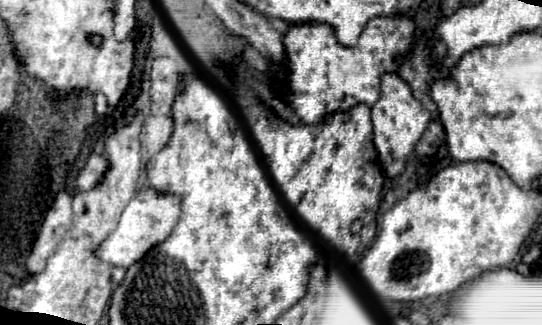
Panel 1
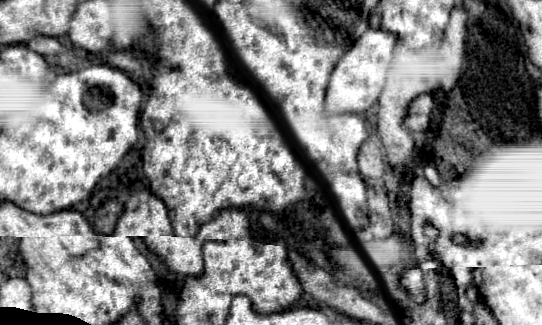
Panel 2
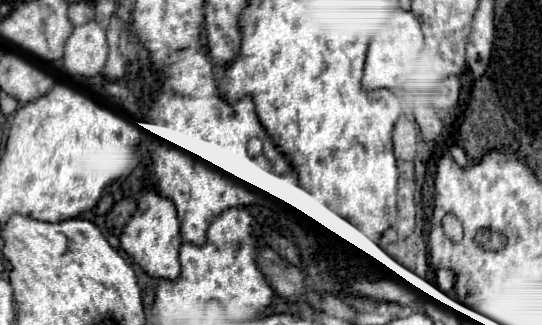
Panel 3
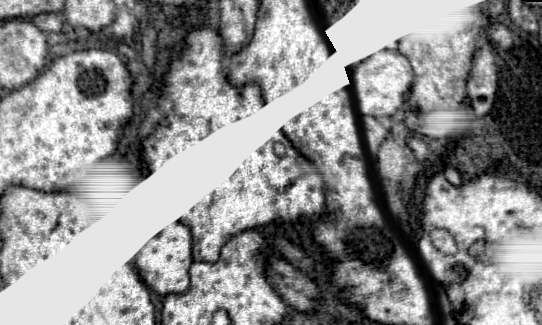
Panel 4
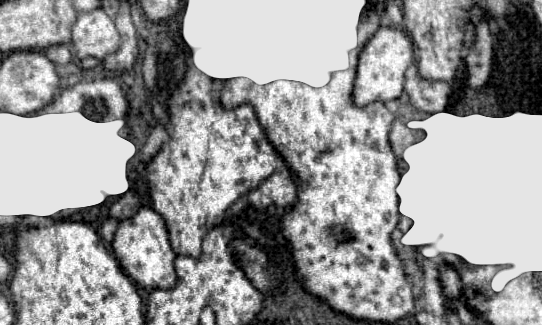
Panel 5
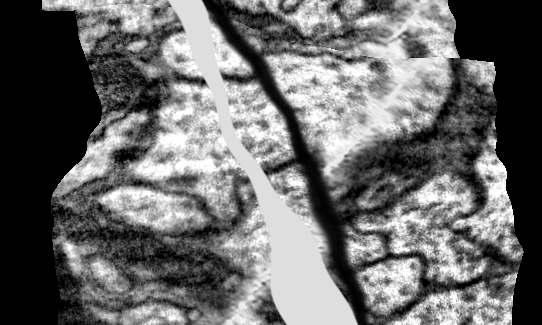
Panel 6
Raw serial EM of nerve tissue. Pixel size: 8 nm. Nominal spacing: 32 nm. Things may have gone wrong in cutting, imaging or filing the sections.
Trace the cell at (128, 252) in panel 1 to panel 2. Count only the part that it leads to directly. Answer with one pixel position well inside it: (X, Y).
(358, 78)

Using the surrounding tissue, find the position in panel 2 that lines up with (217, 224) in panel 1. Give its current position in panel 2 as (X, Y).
(286, 93)

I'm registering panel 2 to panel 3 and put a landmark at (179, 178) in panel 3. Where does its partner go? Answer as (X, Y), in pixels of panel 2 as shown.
(169, 180)

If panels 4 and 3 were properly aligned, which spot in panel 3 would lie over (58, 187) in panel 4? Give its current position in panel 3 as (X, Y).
(63, 216)

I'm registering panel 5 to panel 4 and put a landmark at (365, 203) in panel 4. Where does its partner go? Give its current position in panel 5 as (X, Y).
(336, 199)

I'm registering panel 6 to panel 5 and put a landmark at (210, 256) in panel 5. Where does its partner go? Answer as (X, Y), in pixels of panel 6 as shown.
(382, 223)

